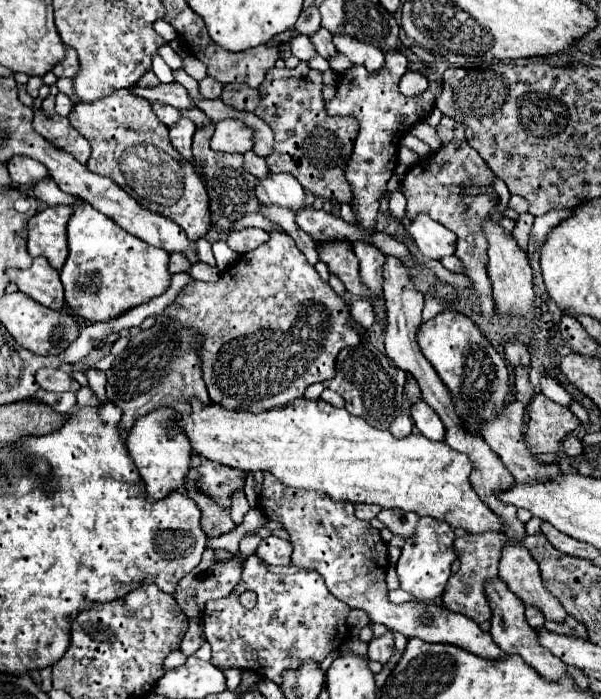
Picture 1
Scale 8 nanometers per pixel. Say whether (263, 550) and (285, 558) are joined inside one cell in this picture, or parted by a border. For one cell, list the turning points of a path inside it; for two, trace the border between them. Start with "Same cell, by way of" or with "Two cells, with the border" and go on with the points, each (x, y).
Same cell, by way of (278, 560)

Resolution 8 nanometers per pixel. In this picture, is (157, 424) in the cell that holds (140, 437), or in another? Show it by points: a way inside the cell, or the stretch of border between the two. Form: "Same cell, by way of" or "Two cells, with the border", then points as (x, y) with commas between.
Same cell, by way of (148, 433)

